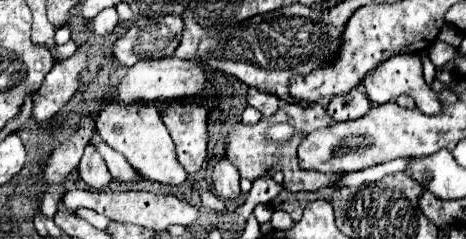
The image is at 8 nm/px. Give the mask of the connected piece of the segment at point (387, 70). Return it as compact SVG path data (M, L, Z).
M398 54L398 56L392 56L390 60L384 60L380 62L376 68L372 68L370 72L366 72L366 76L362 78L360 86L364 88L368 100L372 104L386 104L388 100L396 100L400 94L408 94L416 100L416 106L424 112L424 114L436 114L440 112L442 104L438 102L436 98L436 92L430 90L430 86L424 82L424 76L422 76L422 60L420 56L416 54Z

